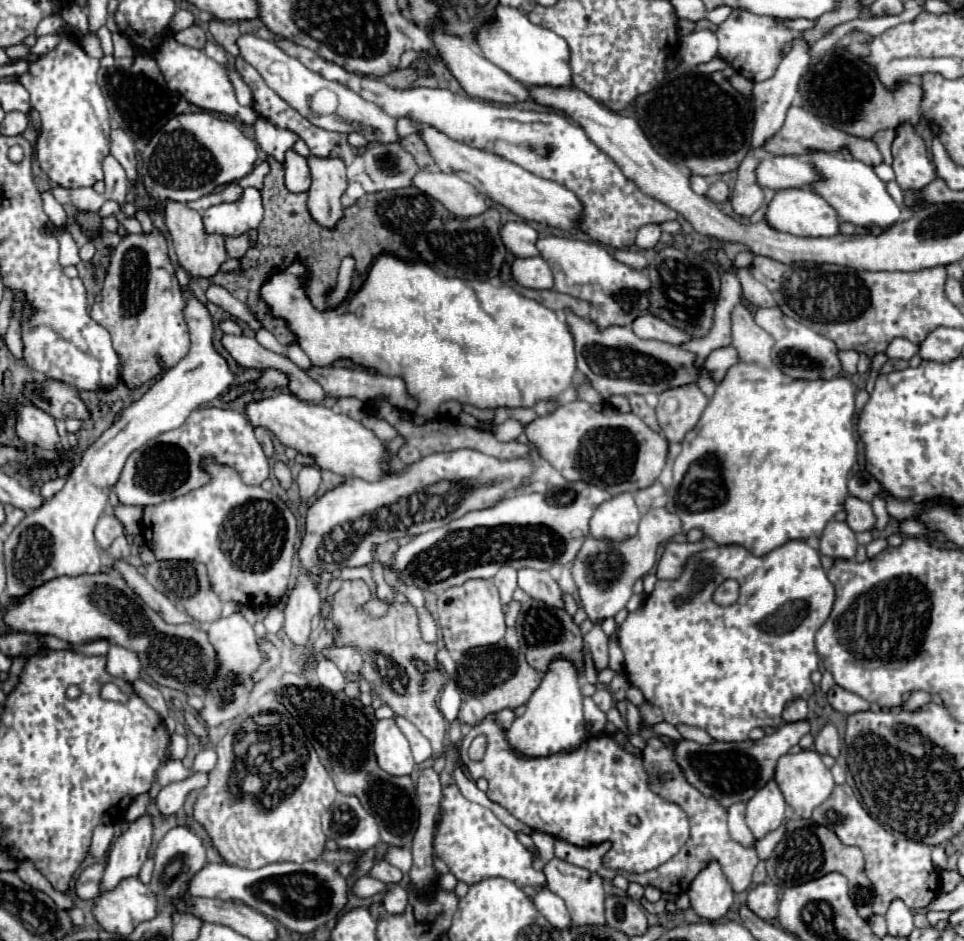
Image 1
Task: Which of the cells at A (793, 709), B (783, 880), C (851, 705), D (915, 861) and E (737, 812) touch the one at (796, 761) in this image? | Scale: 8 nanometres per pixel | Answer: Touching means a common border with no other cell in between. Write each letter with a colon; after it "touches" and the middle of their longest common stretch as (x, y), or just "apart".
A: apart
B: touches (802, 817)
C: apart
D: touches (822, 803)
E: apart

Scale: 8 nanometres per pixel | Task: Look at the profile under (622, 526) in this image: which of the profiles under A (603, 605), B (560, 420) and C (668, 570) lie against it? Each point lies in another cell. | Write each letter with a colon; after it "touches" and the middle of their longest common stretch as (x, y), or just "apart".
A: touches (616, 540)
B: touches (622, 492)
C: apart

